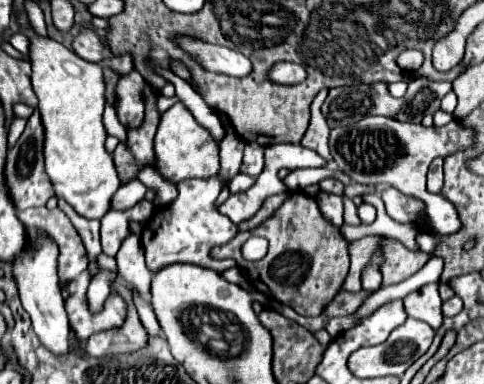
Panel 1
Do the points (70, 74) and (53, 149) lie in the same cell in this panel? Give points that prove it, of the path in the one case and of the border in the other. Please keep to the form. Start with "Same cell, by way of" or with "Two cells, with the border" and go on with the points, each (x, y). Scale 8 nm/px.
Same cell, by way of (61, 112)

